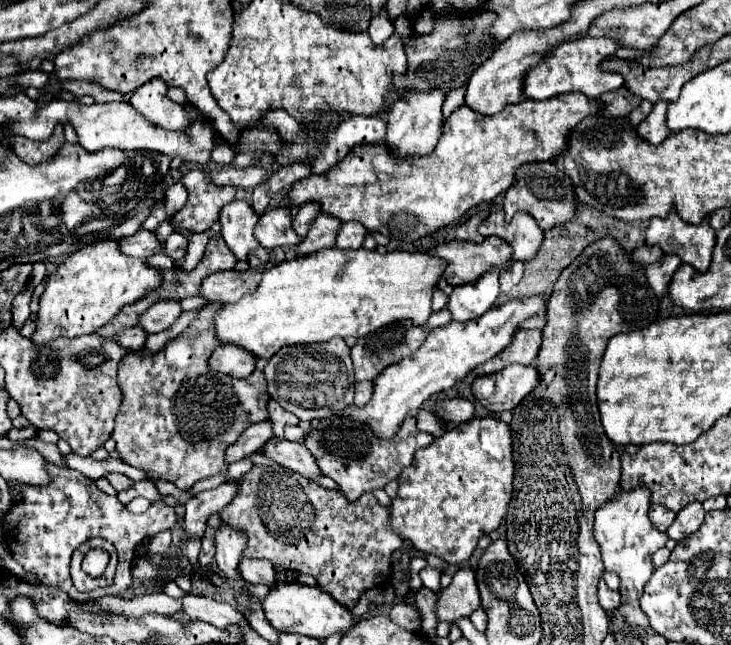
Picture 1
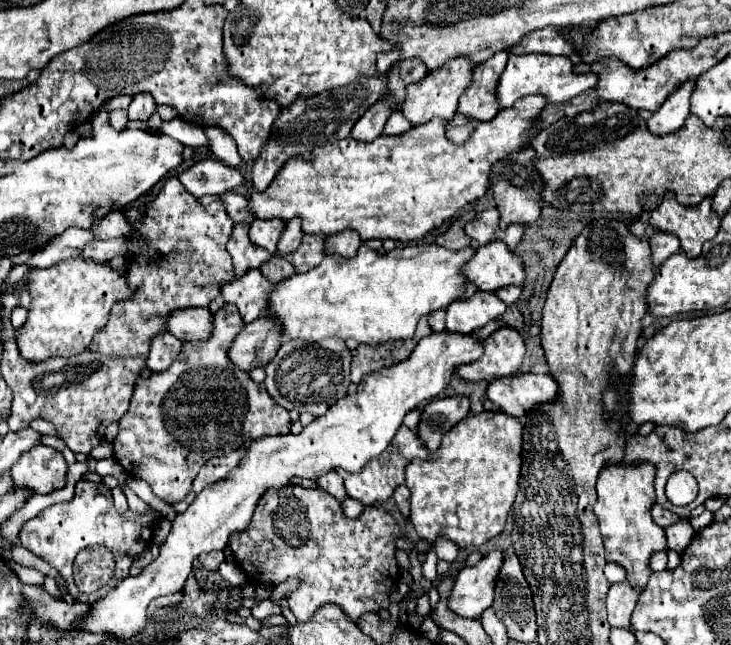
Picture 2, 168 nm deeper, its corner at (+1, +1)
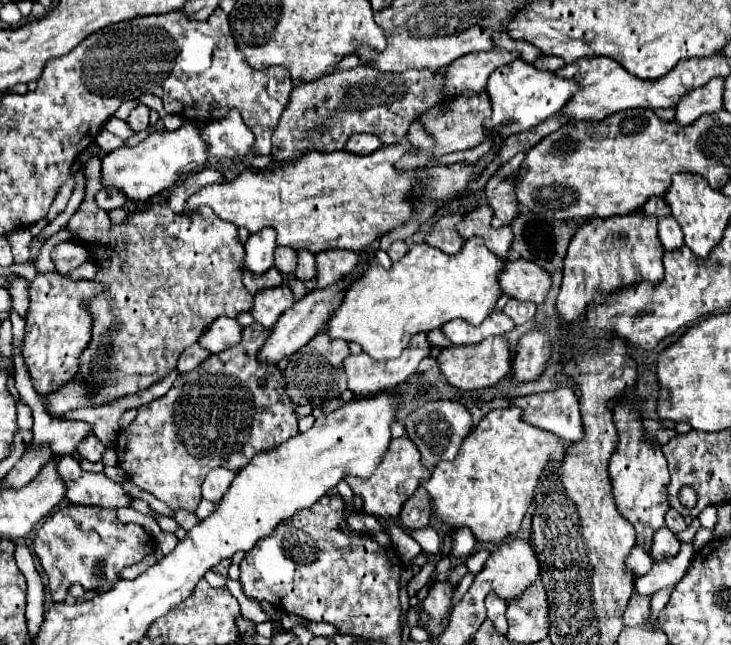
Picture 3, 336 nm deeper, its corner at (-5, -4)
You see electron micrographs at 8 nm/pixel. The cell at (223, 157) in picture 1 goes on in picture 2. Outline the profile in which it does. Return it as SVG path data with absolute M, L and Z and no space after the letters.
M172 118L170 122L162 120L162 128L160 130L164 134L172 136L174 140L178 140L178 142L182 142L186 146L192 146L192 148L208 144L208 138L206 138L204 130L200 126L192 126L190 122L184 122L182 118Z

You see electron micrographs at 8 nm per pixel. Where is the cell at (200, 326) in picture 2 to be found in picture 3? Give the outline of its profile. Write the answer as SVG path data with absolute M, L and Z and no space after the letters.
M218 317L210 327L206 327L206 333L202 333L202 339L198 339L198 345L208 349L210 353L222 353L236 345L240 341L240 323L230 317Z

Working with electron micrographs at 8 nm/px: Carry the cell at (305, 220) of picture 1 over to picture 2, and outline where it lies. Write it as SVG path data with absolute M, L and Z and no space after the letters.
M294 218L292 222L286 224L284 234L282 234L280 240L278 240L278 250L276 250L276 254L292 254L292 252L300 246L302 236L304 236L304 234L302 234L302 230L300 230L300 218Z

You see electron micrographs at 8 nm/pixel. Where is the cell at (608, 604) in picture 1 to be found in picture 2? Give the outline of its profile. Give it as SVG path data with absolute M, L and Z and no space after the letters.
M628 580L618 582L610 588L608 598L606 598L606 608L608 608L608 622L614 628L628 628L630 626L630 616L632 610L638 602L640 590L632 588Z

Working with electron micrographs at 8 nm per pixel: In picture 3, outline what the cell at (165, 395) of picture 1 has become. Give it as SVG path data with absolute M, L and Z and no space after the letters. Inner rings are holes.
M260 323L242 327L242 341L218 355L210 355L200 367L196 367L194 381L182 381L182 377L178 377L164 397L138 407L136 419L124 431L128 451L124 451L124 461L118 463L132 483L156 495L170 509L194 511L200 503L200 485L212 467L238 471L250 463L256 453L272 449L298 435L298 419L294 415L296 405L284 393L282 371L258 365L256 361L256 351L262 347L266 335L268 329ZM262 377L266 377L264 389L258 383Z

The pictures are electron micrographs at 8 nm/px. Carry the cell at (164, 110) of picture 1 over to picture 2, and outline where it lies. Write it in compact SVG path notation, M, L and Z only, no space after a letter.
M136 94L132 104L128 106L128 118L146 122L154 114L154 110L156 110L156 104L152 102L150 94Z

